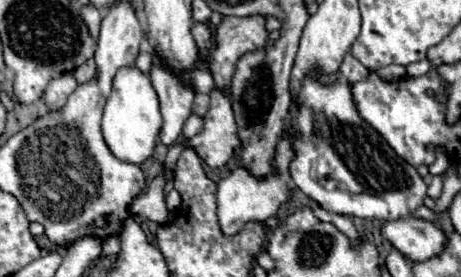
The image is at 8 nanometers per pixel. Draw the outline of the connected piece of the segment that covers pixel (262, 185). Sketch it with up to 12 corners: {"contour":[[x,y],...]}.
{"contour":[[291,136],[279,140],[279,176],[235,168],[217,188],[223,234],[265,222],[291,196]]}

